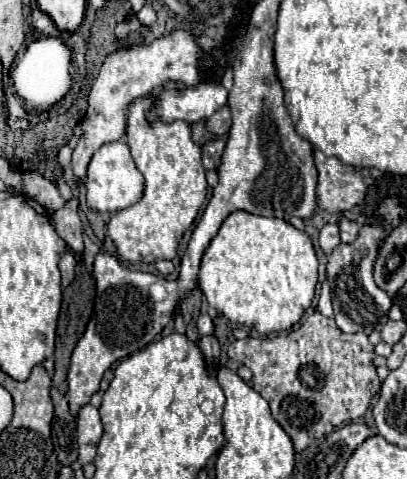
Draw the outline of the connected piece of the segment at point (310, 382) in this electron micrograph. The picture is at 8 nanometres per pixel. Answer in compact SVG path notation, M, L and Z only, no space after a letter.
M313 310L299 328L275 338L235 340L227 352L253 372L253 390L269 402L273 418L291 436L295 452L303 452L313 440L361 418L371 398L379 394L381 380L373 366L373 350L367 334L345 334L337 330L333 318Z

